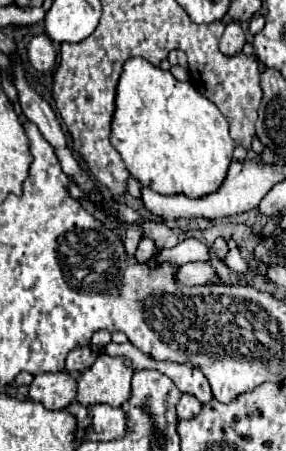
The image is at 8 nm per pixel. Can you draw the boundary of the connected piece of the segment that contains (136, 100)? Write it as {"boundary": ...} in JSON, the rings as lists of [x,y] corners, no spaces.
{"boundary":[[[133,57],[123,67],[115,105],[111,143],[123,157],[131,177],[135,177],[143,187],[151,187],[155,193],[163,195],[187,193],[187,197],[205,197],[219,189],[233,161],[235,141],[229,135],[227,117],[207,97],[195,91],[189,81],[181,83],[169,71],[163,71],[141,57]]]}

